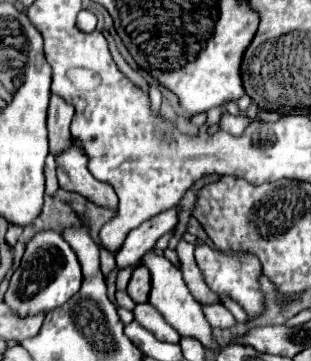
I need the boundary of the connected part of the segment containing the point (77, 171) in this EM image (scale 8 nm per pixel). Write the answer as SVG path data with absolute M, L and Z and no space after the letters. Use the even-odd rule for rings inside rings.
M70 138L70 144L64 152L56 154L56 174L60 188L68 192L82 194L84 198L112 208L118 208L118 196L110 184L102 184L88 172L88 156L80 152L80 144L76 144L74 138Z

